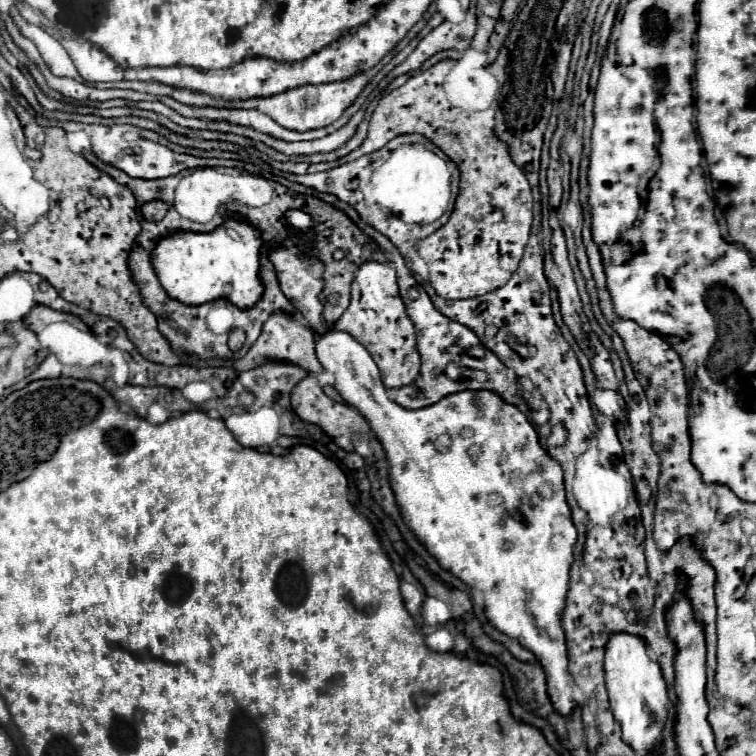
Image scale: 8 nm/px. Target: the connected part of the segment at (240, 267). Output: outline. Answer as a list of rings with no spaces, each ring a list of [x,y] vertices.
[[[229,215],[229,219],[211,233],[193,233],[183,229],[167,233],[151,251],[151,261],[159,283],[175,301],[181,301],[183,305],[203,305],[225,299],[245,311],[253,309],[265,293],[265,285],[259,275],[263,245],[265,241],[259,227],[251,225],[247,219]]]

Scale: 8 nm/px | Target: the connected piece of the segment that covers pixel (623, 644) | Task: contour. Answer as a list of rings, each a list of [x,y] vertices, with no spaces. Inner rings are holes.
[[[611,633],[605,645],[605,683],[615,719],[621,725],[623,741],[637,753],[659,749],[661,731],[667,717],[667,687],[657,661],[647,653],[647,641],[631,633]]]

